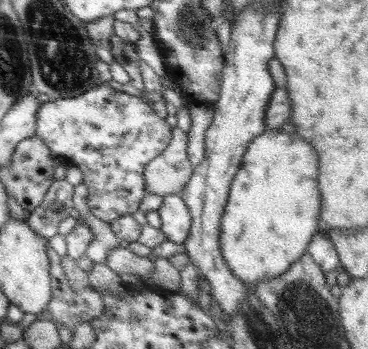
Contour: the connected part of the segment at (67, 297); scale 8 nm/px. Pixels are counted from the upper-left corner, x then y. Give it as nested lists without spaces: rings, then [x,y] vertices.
[[[50,248],[48,259],[52,297],[45,311],[54,322],[60,322],[73,332],[78,324],[97,318],[105,310],[101,293],[91,286],[82,292],[73,290],[65,278],[62,257]]]

